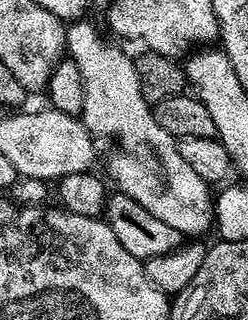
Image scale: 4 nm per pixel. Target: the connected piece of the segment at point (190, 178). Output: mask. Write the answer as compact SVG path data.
M89 19L74 21L65 30L65 47L68 60L74 61L79 67L79 75L83 75L83 111L80 120L85 122L94 138L114 137L121 144L121 150L109 161L108 180L114 181L116 188L126 193L139 207L147 207L151 215L163 219L170 227L175 227L186 238L197 239L214 228L213 203L215 193L210 182L199 179L196 173L179 155L174 137L153 118L151 103L143 99L143 91L139 87L139 75L134 58L128 57L117 45L101 38L101 33L89 22Z

